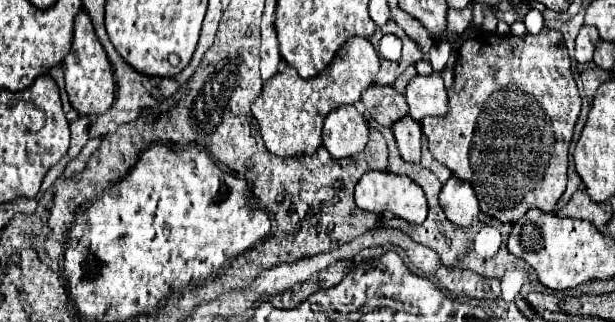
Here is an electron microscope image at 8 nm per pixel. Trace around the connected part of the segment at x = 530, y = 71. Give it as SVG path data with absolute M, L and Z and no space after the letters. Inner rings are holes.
M543 27L539 35L527 37L483 33L475 39L467 39L457 53L455 81L445 91L449 99L447 115L425 117L421 129L439 163L449 167L459 179L475 181L481 211L501 223L515 223L531 207L539 207L545 213L553 211L565 193L569 143L581 111L581 97L561 31ZM483 177L497 177L497 183L489 183Z

